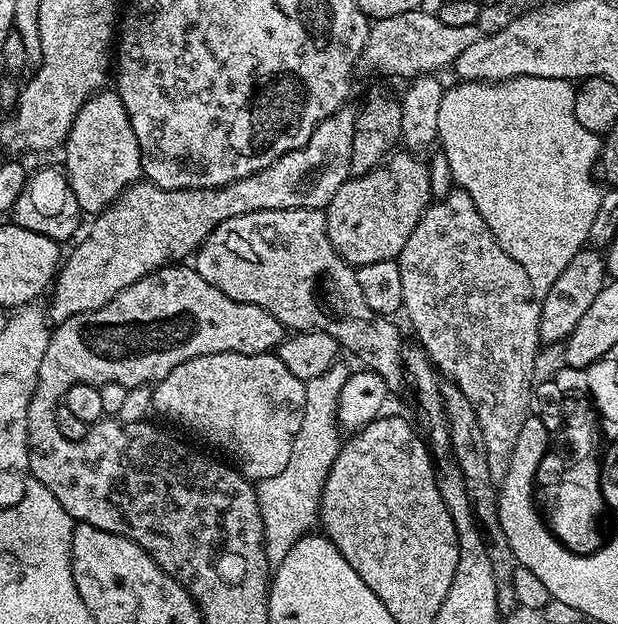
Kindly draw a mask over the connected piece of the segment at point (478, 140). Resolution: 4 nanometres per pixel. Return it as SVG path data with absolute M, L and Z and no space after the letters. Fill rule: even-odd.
M518 75L516 78L505 78L503 81L493 82L460 82L456 87L445 89L440 107L438 108L438 142L442 147L442 153L448 158L450 171L453 172L455 181L468 195L476 201L476 207L480 209L491 227L500 247L509 254L522 268L526 268L526 276L530 276L530 284L534 284L537 295L543 296L552 287L554 280L566 272L566 264L576 262L579 252L586 246L590 236L590 226L594 224L594 216L600 207L601 191L596 191L592 184L592 169L596 170L601 153L601 139L592 134L582 124L578 124L578 116L574 116L574 96L576 95L573 83L562 78L543 78L534 75Z

